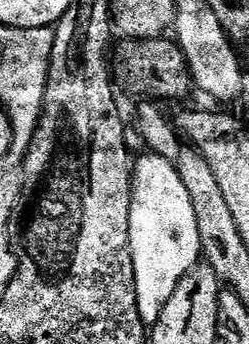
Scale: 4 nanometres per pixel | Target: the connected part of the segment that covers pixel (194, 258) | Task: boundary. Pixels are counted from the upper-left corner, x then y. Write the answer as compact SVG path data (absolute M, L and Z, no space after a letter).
M146 152L146 157L136 158L132 166L133 194L131 195L131 223L129 224L129 246L135 267L135 291L139 315L146 326L151 327L159 319L167 299L171 299L171 291L191 271L191 267L202 260L201 240L199 239L199 223L195 223L195 207L191 207L191 195L187 195L187 187L183 187L183 179L179 179L176 164L170 158L161 157L158 153Z

